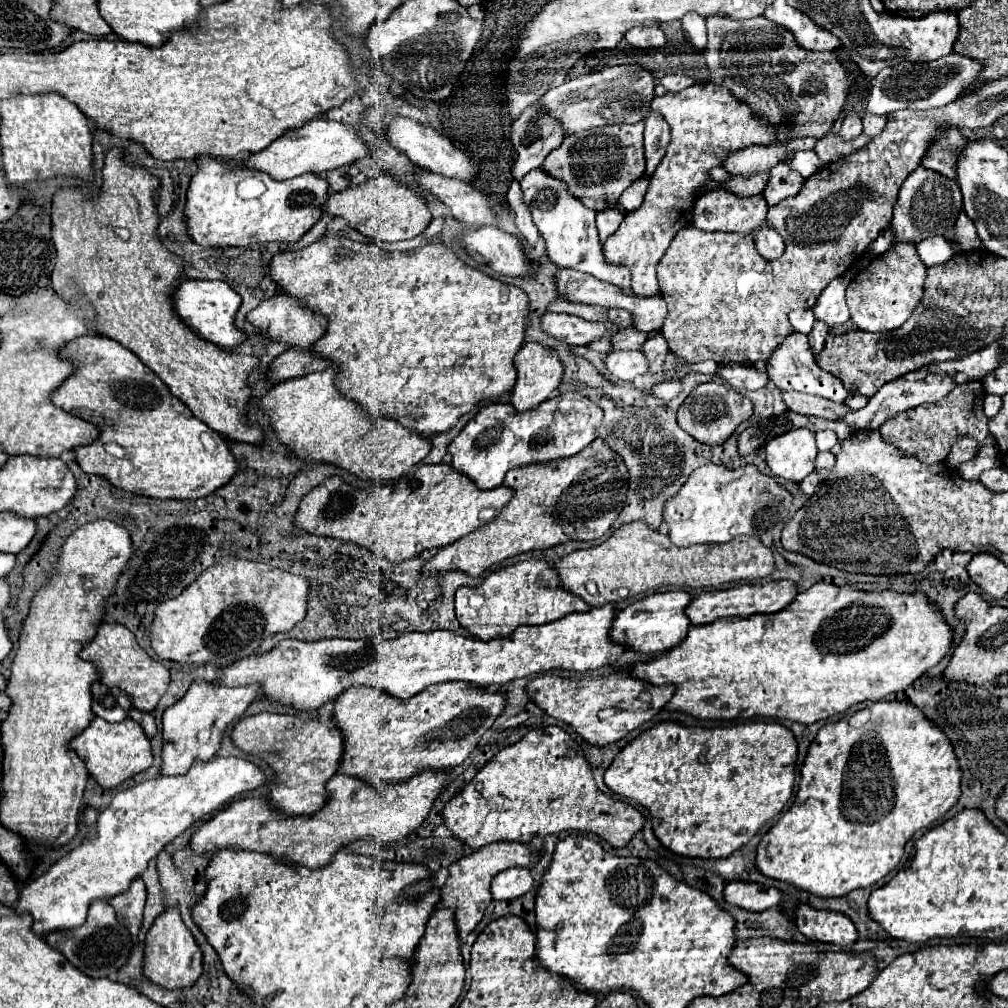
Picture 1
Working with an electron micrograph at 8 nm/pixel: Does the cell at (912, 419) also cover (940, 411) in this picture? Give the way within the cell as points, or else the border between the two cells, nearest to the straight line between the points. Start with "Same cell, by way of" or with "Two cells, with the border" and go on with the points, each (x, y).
Same cell, by way of (928, 418)

